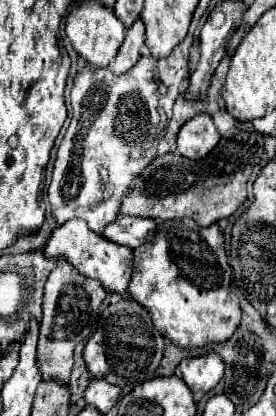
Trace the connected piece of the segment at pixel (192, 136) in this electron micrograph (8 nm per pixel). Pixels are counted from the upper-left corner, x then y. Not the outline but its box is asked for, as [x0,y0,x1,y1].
[176,113,220,161]

